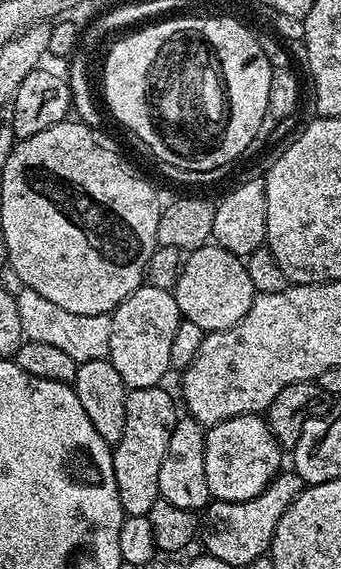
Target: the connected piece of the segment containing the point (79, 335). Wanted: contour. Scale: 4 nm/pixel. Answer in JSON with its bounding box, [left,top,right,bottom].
[16,287,111,363]

